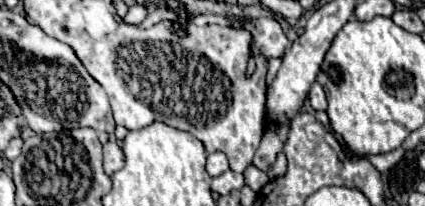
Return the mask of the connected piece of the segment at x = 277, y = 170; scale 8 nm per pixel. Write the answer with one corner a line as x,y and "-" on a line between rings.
280,153
274,165
267,172
270,179
284,175
287,171
287,159
284,153

